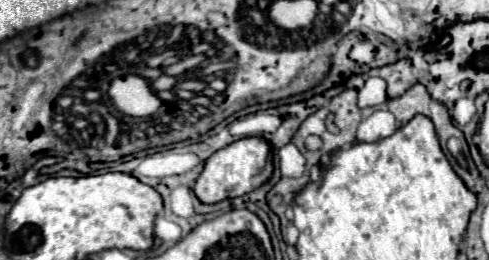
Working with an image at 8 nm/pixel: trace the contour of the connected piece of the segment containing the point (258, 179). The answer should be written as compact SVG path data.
M243 137L233 141L231 145L215 151L207 163L199 179L195 181L195 195L201 203L219 203L225 199L241 197L249 191L261 187L273 175L273 155L271 145L263 137Z

